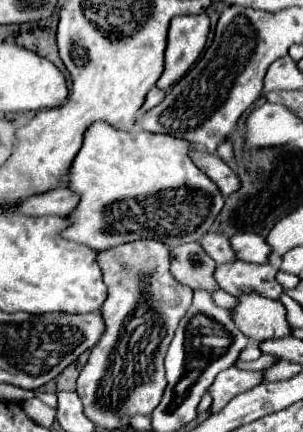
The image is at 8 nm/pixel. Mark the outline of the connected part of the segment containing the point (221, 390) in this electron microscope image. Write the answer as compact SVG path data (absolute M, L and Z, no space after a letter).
M228 367L226 371L222 371L210 387L210 395L212 395L210 411L222 411L222 407L232 397L236 397L238 393L248 391L250 387L262 383L264 373L266 371L242 371L242 369L236 369L236 367Z

